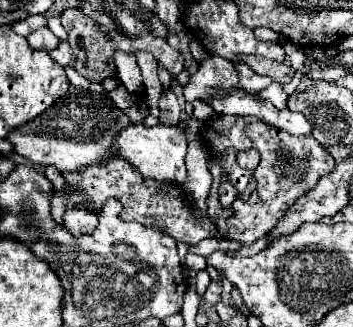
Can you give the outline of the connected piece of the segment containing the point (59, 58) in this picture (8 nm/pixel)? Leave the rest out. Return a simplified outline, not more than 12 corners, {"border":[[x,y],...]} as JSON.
{"border":[[59,41],[59,47],[51,55],[61,67],[73,65],[75,53],[67,41]]}

